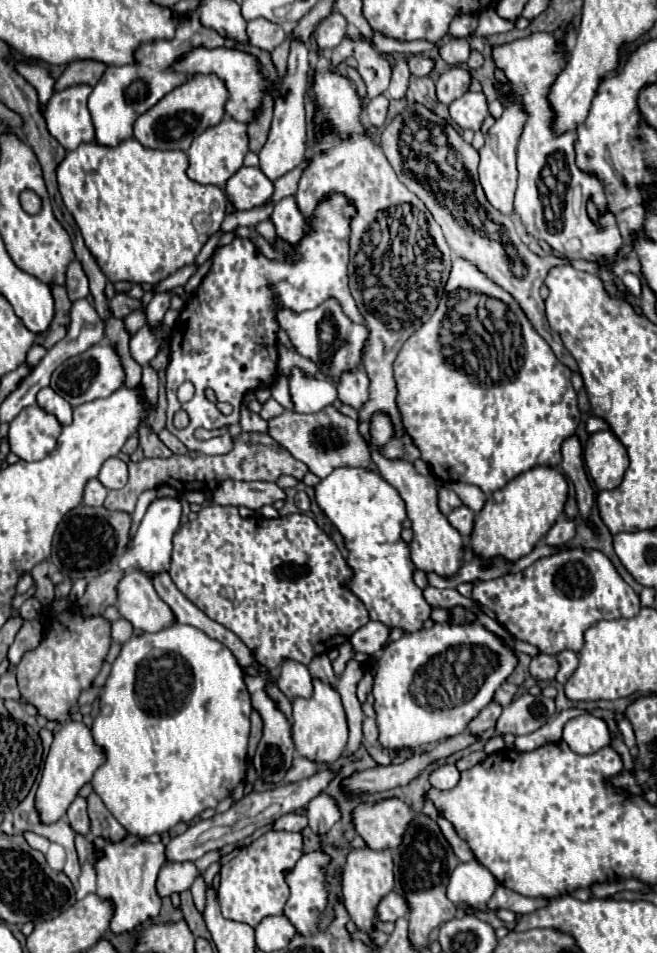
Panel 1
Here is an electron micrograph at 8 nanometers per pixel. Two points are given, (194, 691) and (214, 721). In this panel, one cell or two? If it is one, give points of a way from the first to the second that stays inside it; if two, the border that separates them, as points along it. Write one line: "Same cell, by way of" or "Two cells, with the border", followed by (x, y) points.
Same cell, by way of (208, 726)

